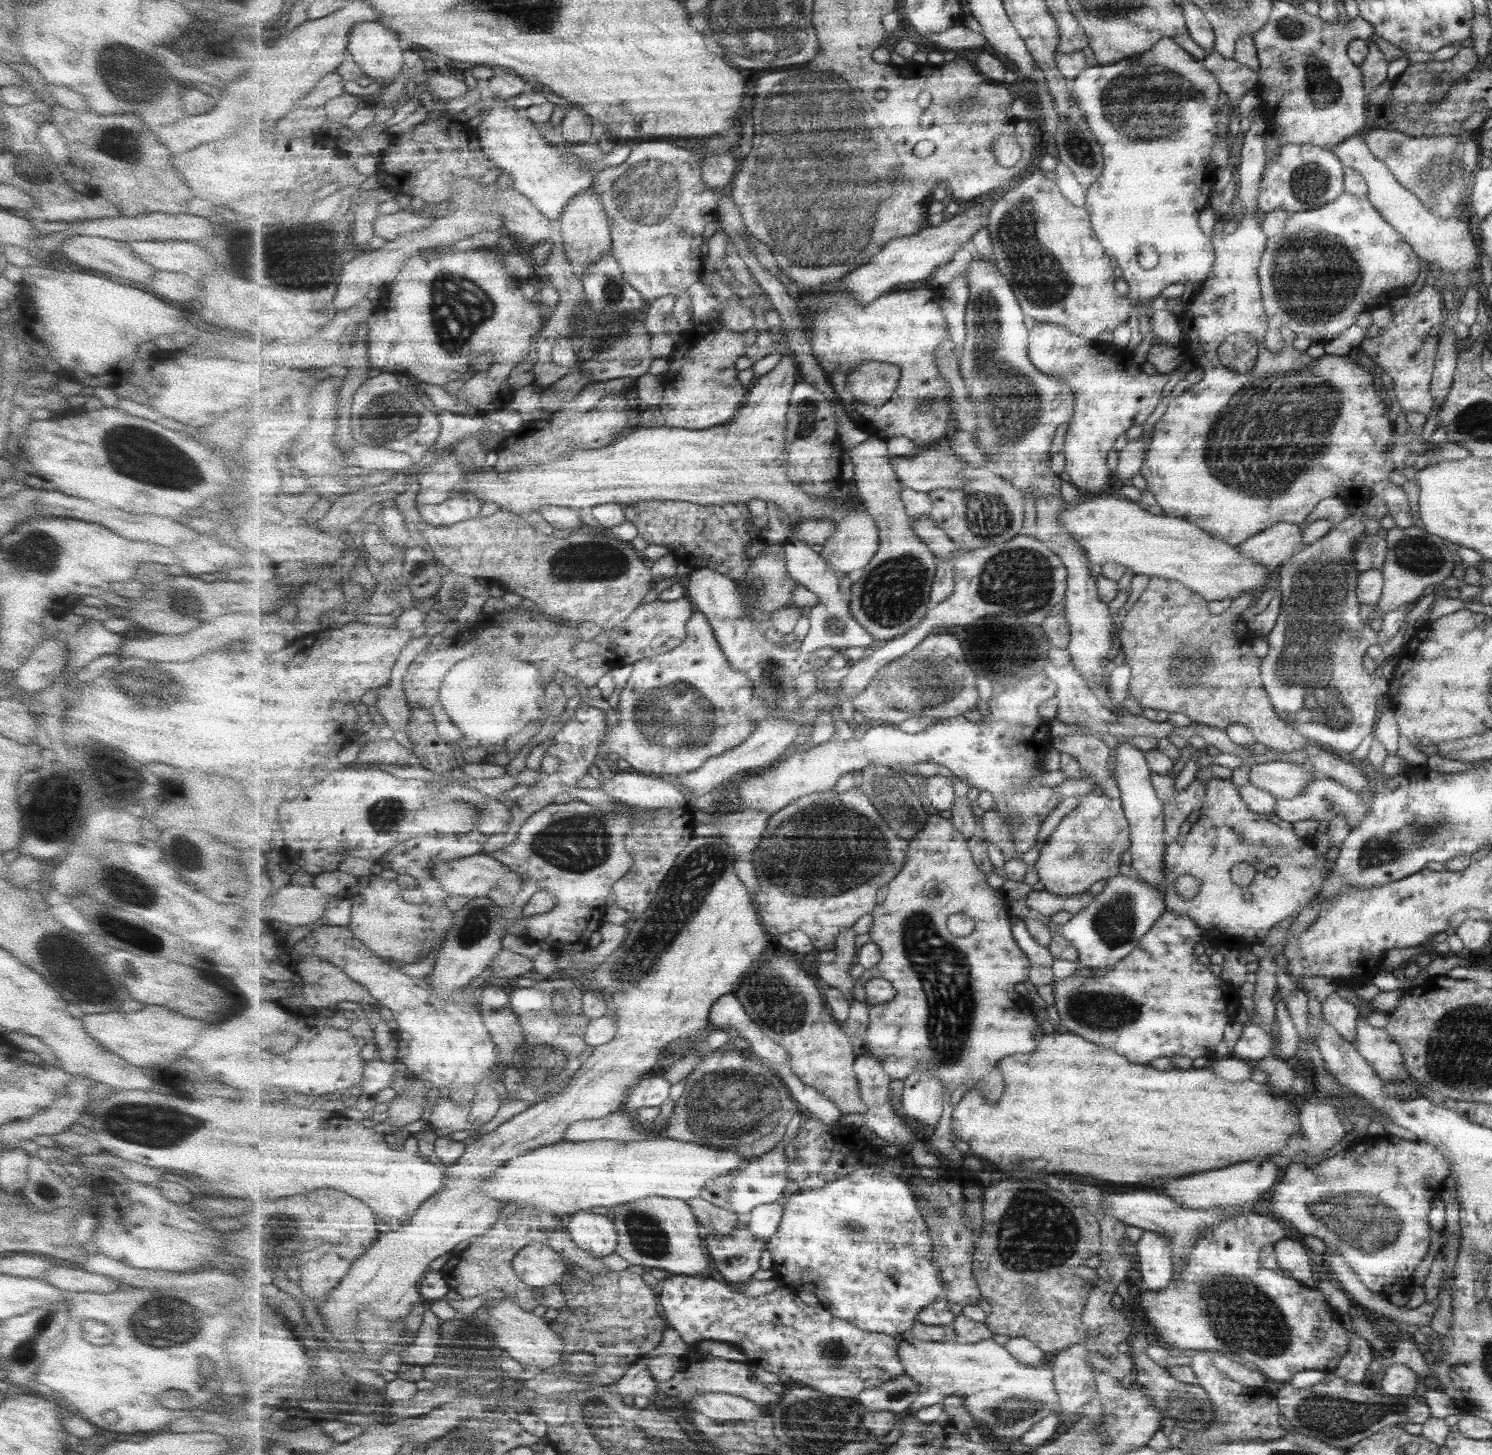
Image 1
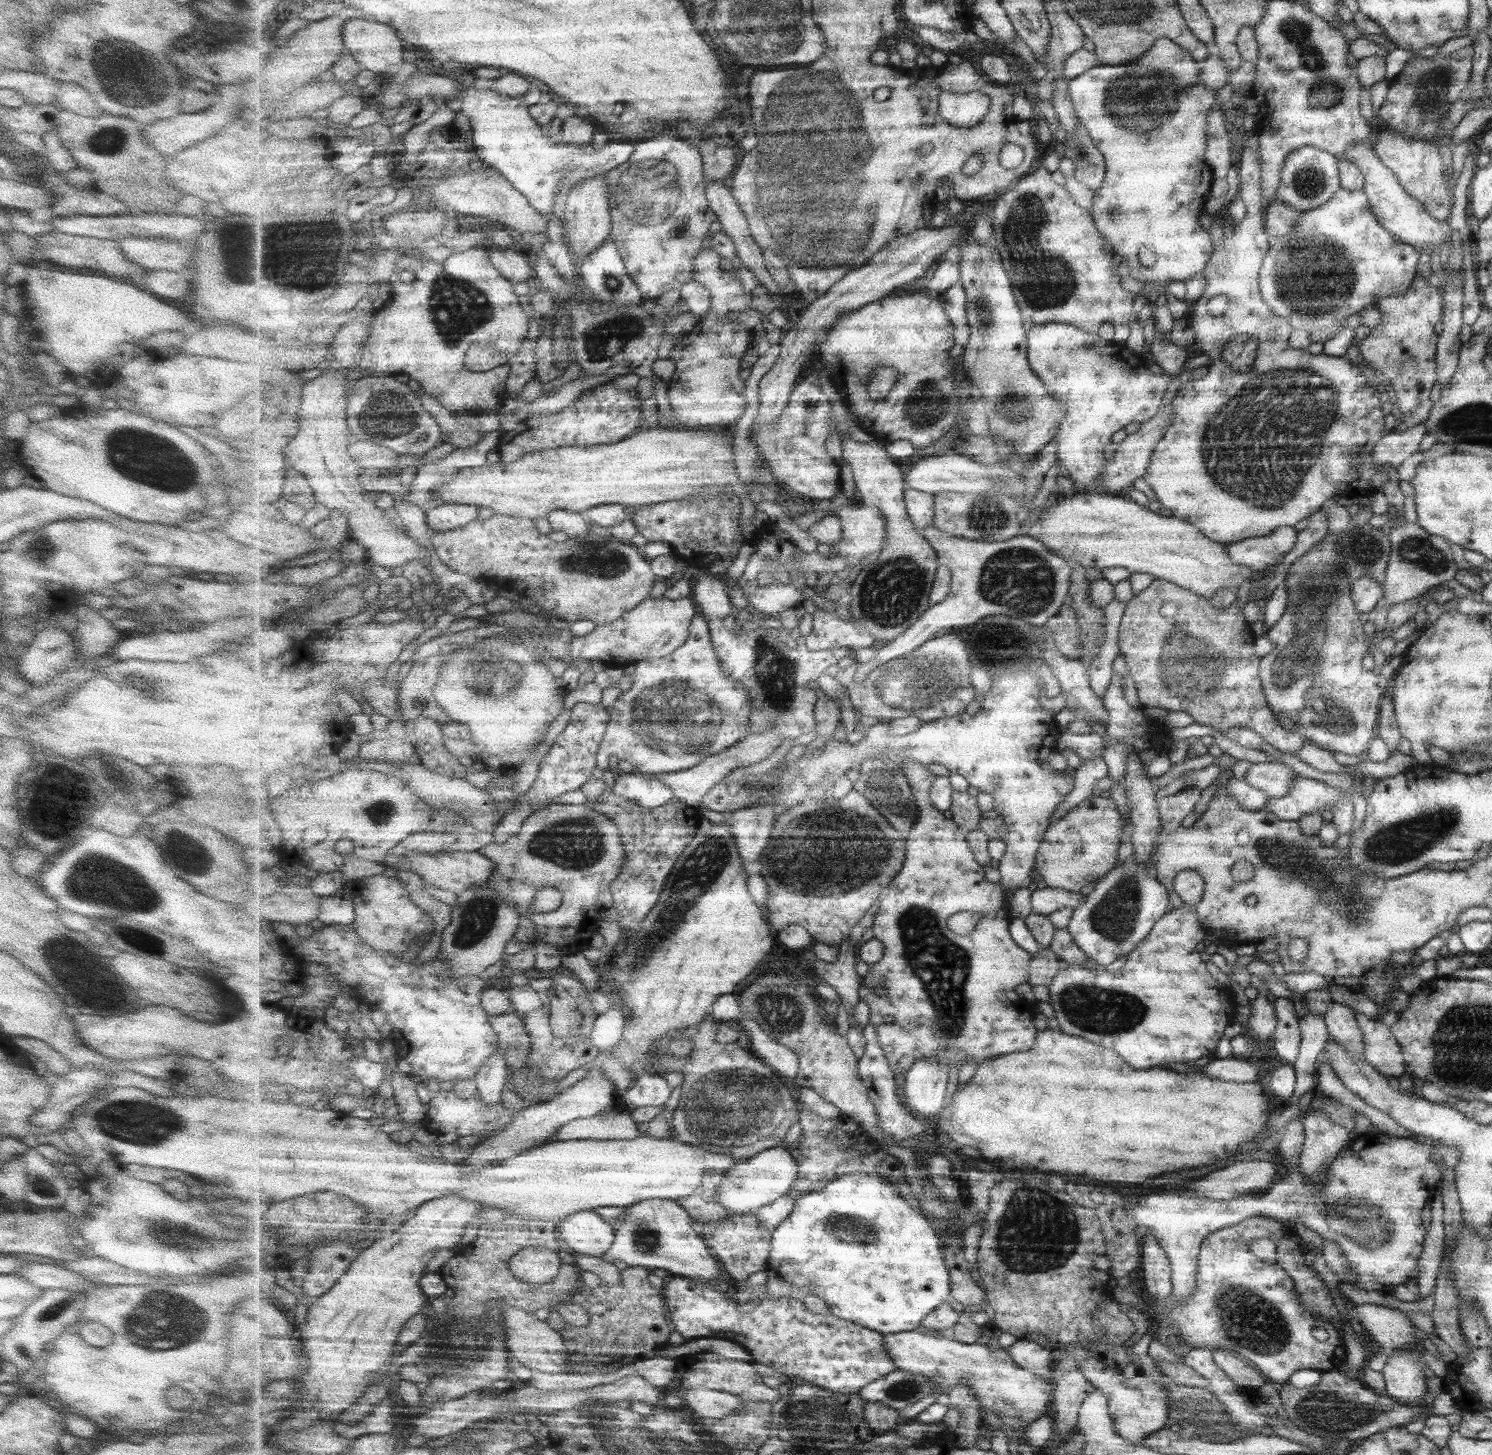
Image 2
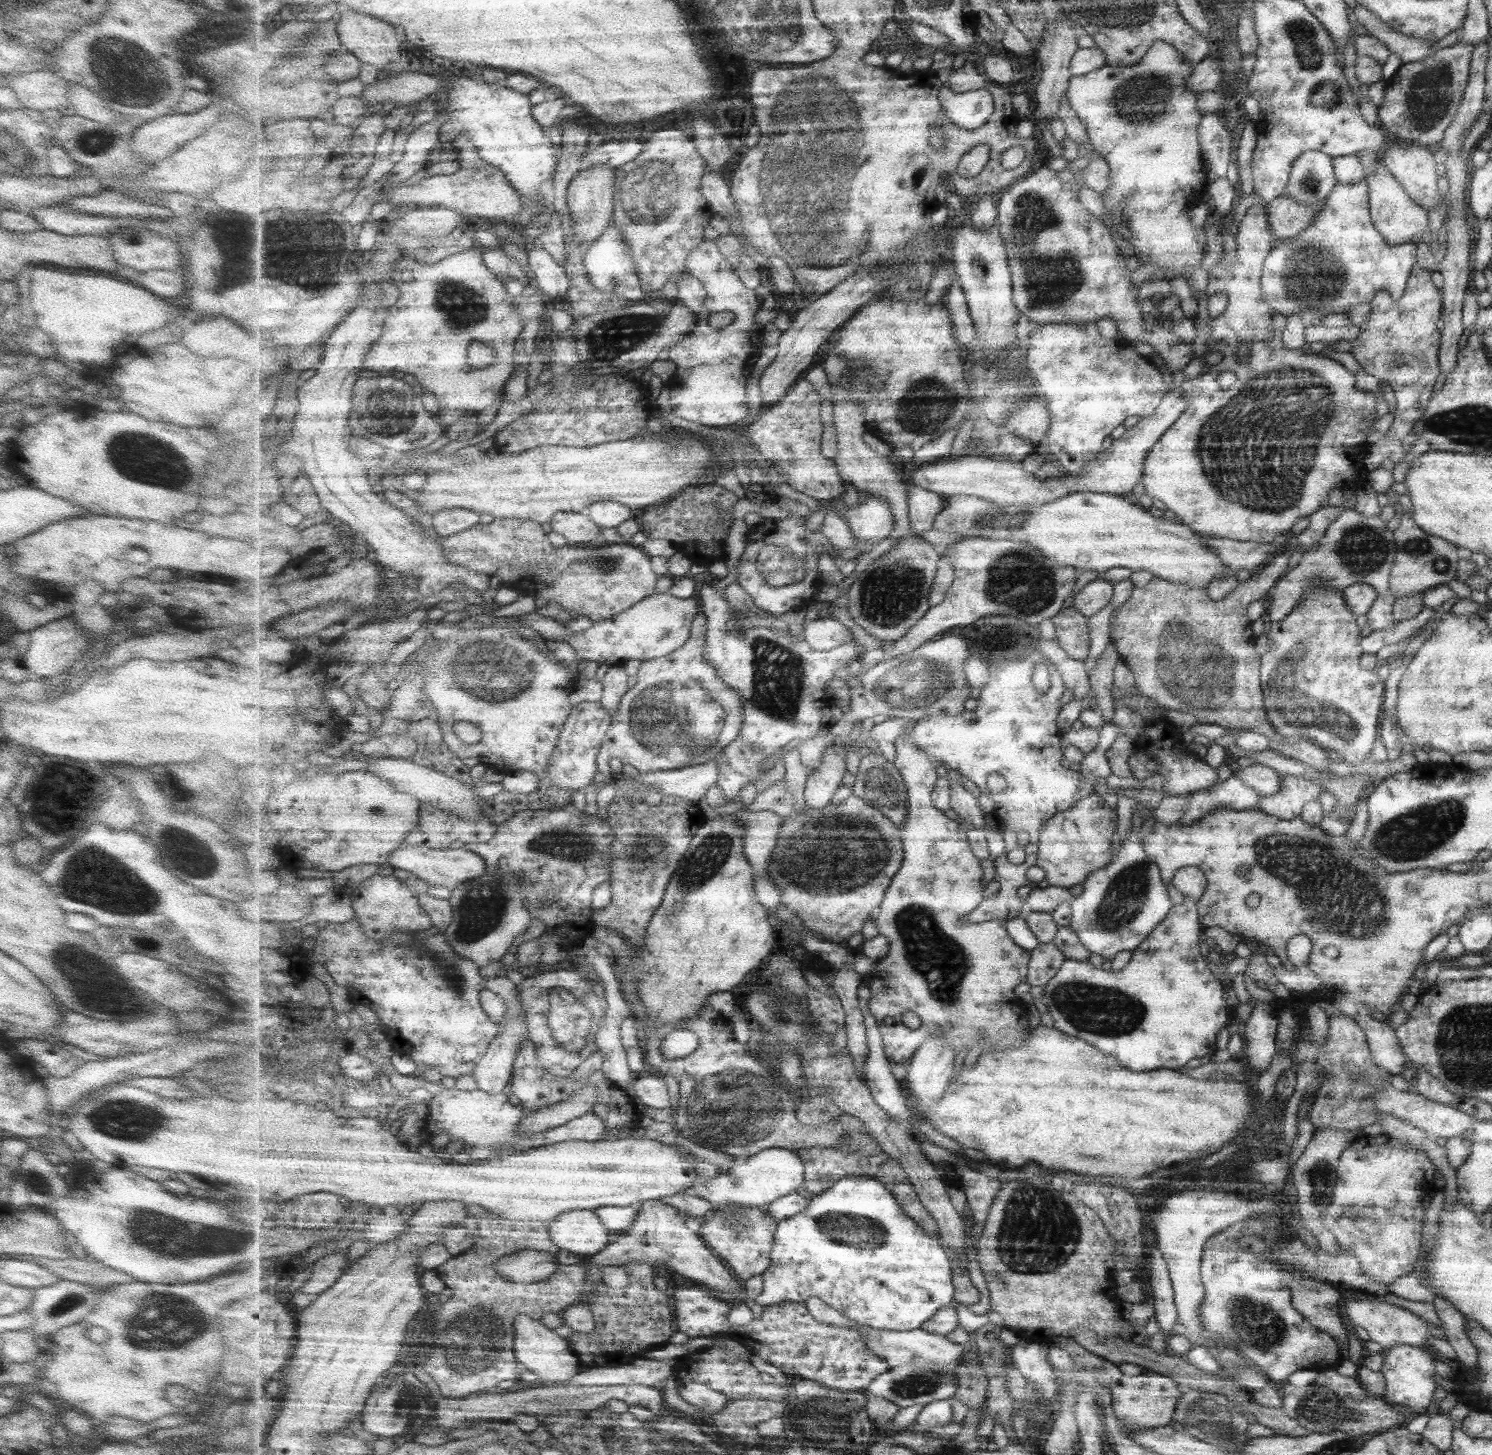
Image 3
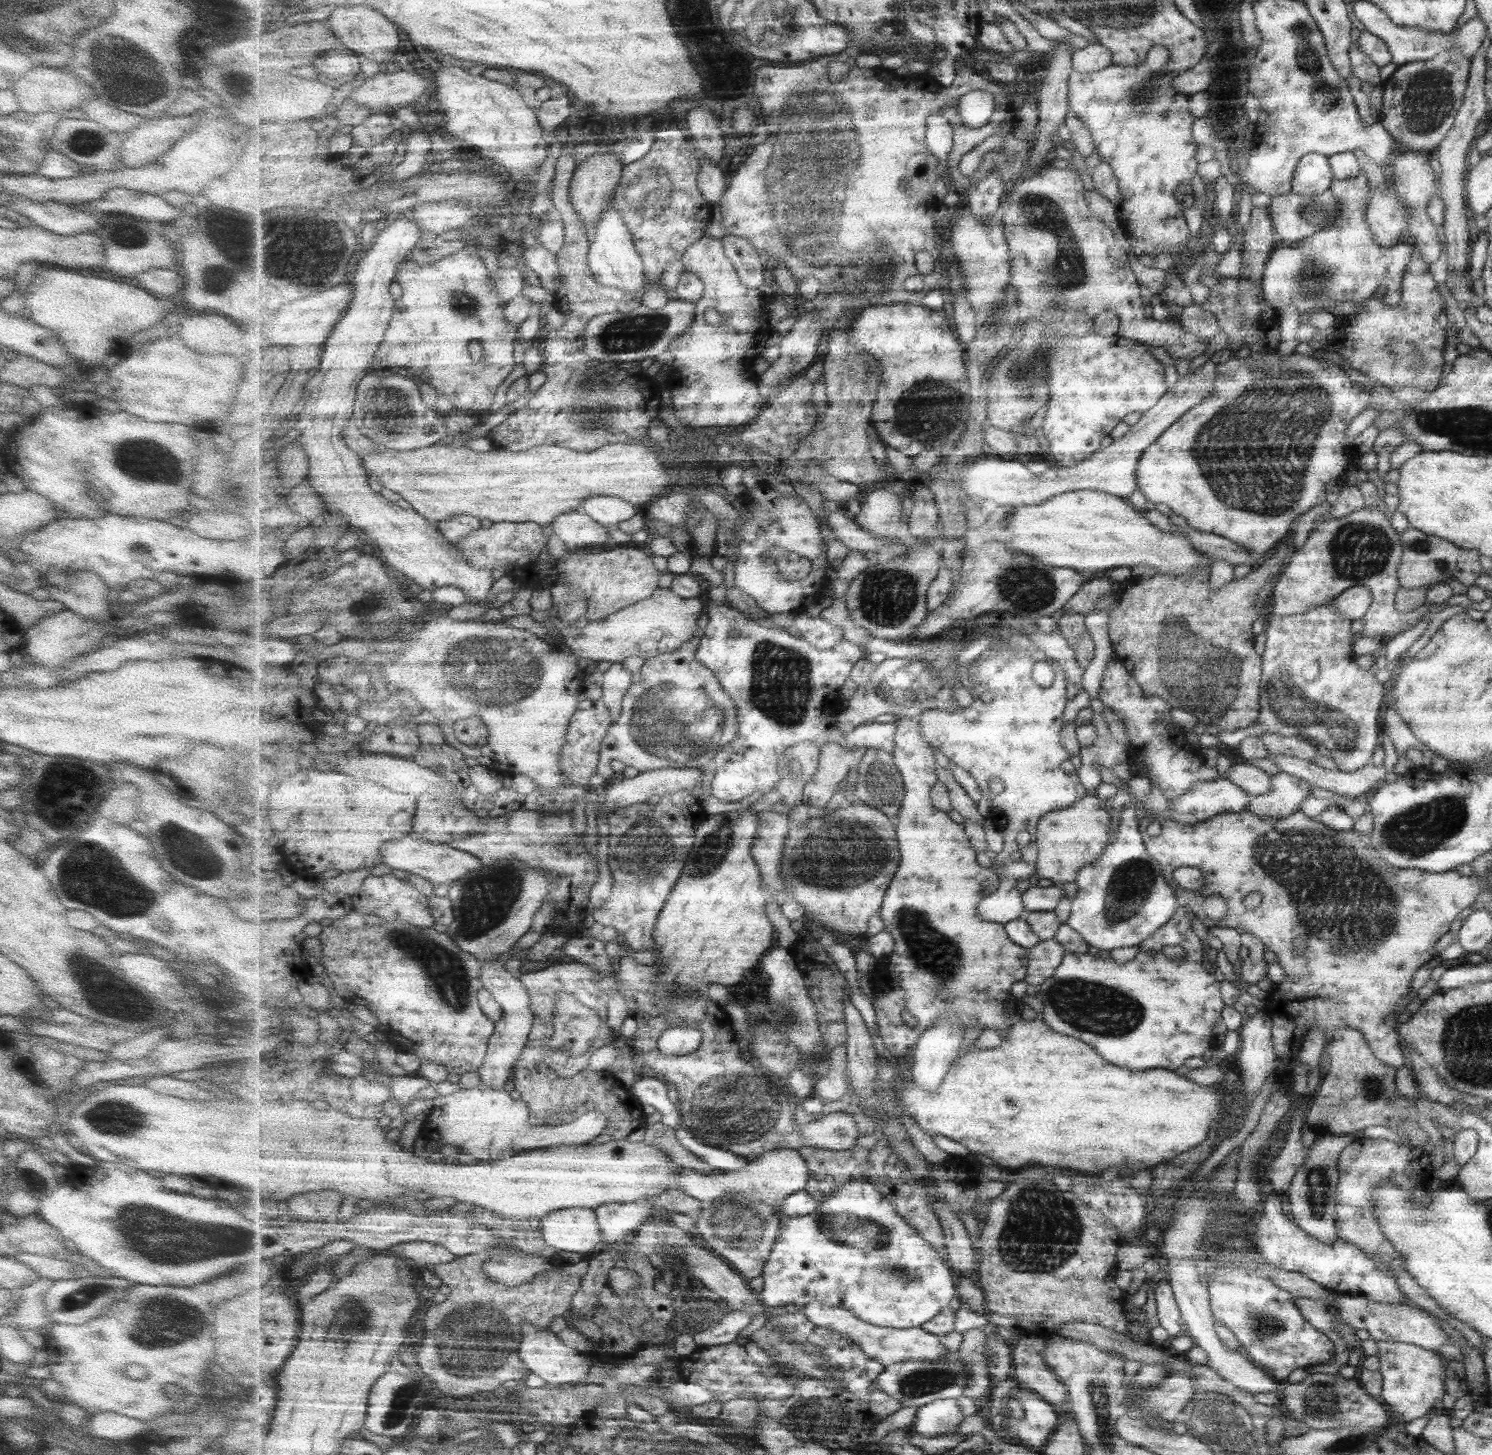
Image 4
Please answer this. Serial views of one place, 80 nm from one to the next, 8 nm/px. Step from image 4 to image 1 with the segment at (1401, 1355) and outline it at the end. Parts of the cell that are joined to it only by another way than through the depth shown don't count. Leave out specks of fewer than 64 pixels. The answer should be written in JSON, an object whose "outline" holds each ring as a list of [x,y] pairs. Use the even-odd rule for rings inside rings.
{"outline":[[[1387,1362],[1383,1377],[1377,1386],[1380,1393],[1391,1397],[1414,1396],[1420,1388],[1421,1381],[1417,1374],[1404,1365]]]}

